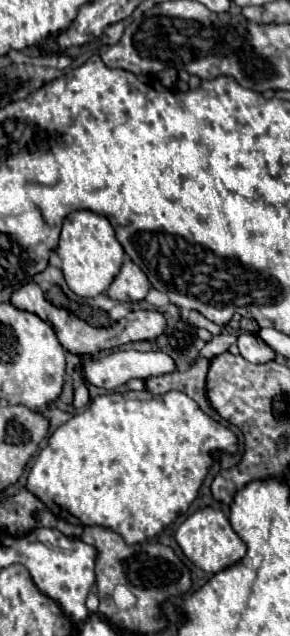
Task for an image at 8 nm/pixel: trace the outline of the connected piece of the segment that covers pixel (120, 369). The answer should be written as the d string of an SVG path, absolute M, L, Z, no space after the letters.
M121 350L113 352L101 360L83 362L83 376L107 390L127 384L133 378L163 376L177 370L177 364L165 352L137 352Z

